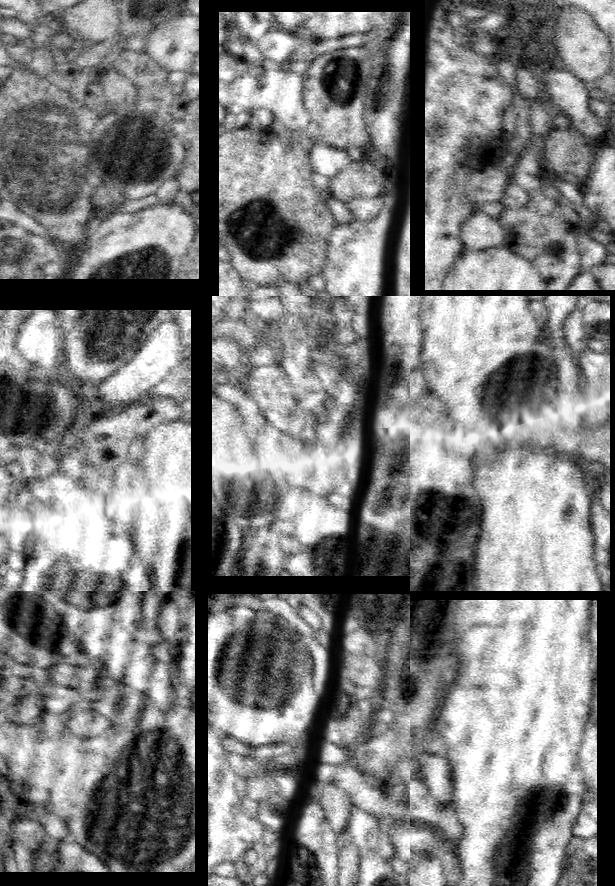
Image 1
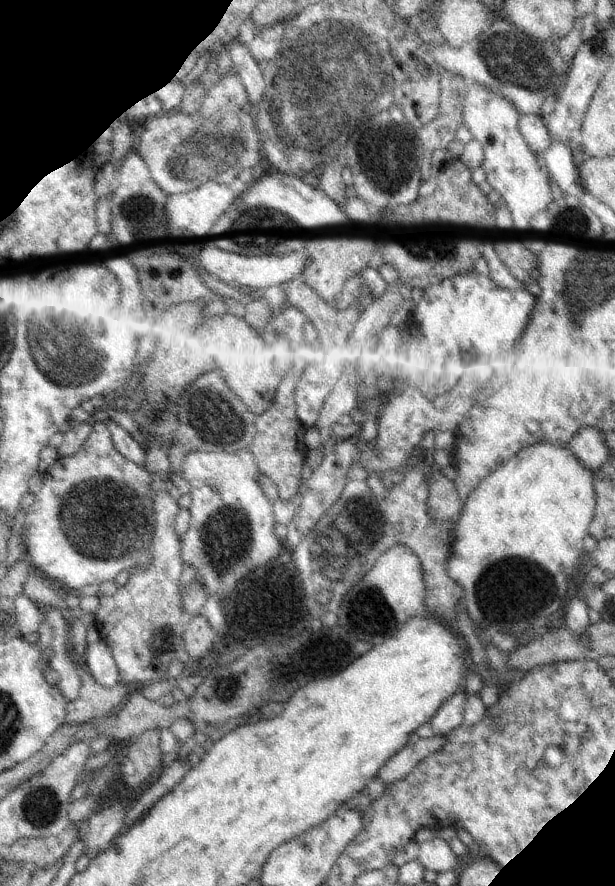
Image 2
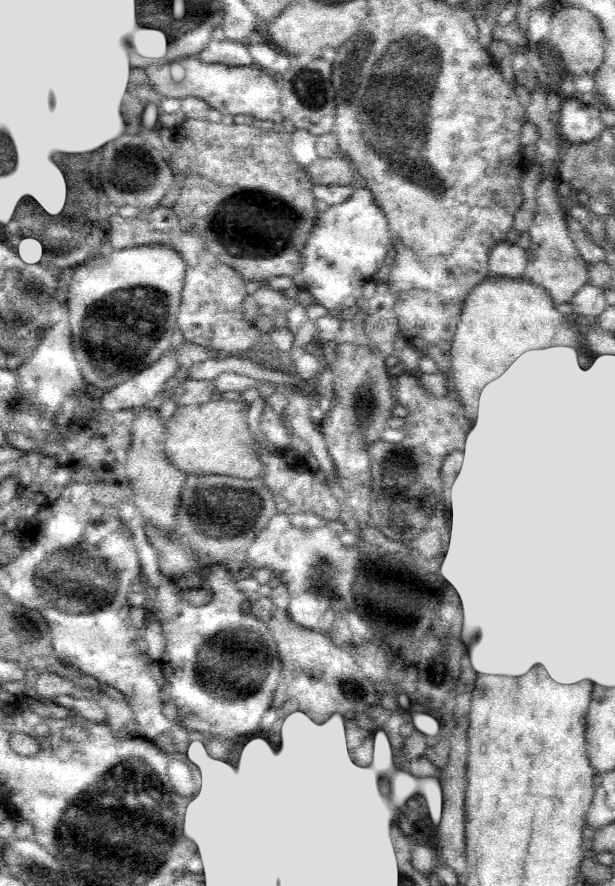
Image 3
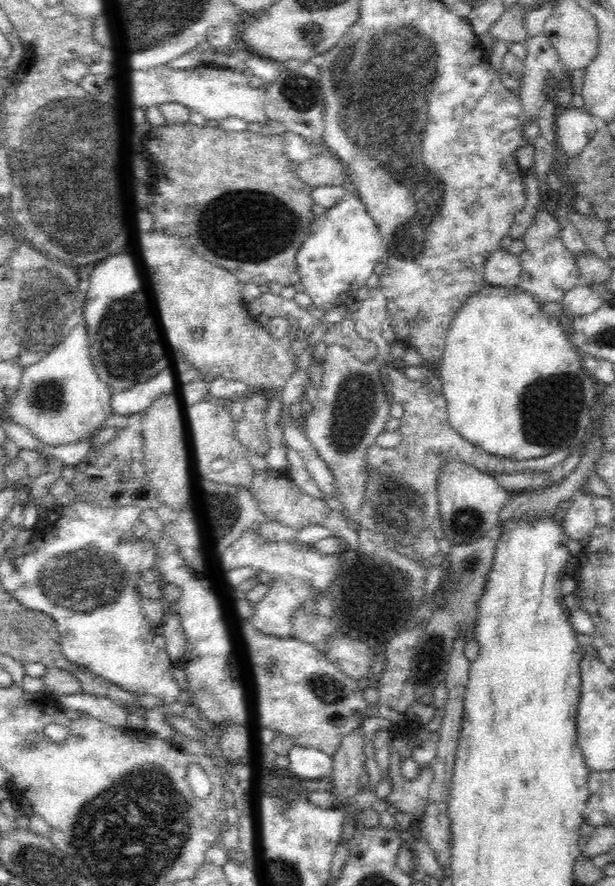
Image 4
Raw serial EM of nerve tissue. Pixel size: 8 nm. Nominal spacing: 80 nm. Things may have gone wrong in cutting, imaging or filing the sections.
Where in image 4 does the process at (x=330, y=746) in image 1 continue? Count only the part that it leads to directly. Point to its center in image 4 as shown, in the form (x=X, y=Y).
(x=307, y=763)

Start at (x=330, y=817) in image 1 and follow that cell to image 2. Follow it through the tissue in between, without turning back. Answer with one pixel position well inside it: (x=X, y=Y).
(x=94, y=701)

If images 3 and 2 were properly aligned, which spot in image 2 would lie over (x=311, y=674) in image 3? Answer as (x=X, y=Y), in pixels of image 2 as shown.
(x=147, y=589)

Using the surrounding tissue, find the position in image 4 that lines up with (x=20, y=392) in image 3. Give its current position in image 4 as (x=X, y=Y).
(x=37, y=389)

